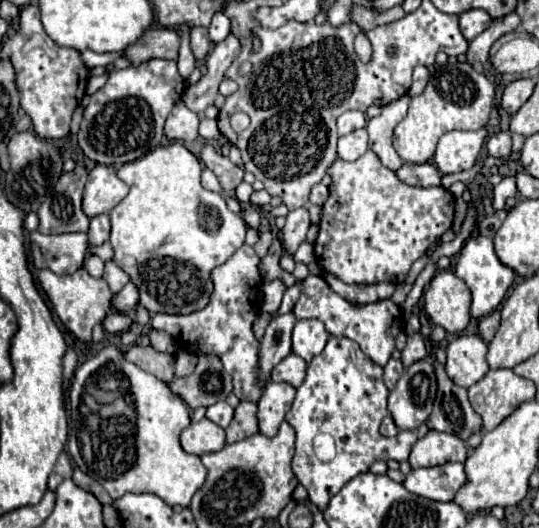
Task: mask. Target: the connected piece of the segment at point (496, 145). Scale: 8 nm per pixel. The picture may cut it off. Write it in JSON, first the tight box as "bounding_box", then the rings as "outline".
{"bounding_box":[488,131,512,161],"outline":[[[498,131],[488,139],[488,153],[494,157],[502,157],[506,161],[510,157],[510,149],[512,149],[510,131]]]}

